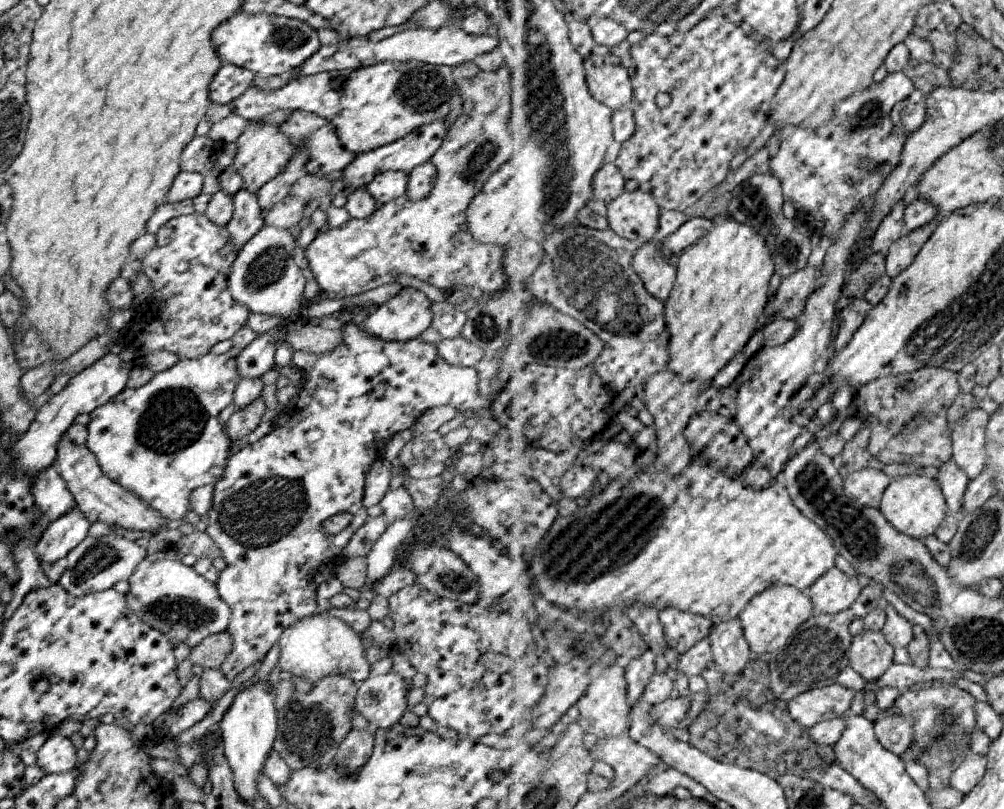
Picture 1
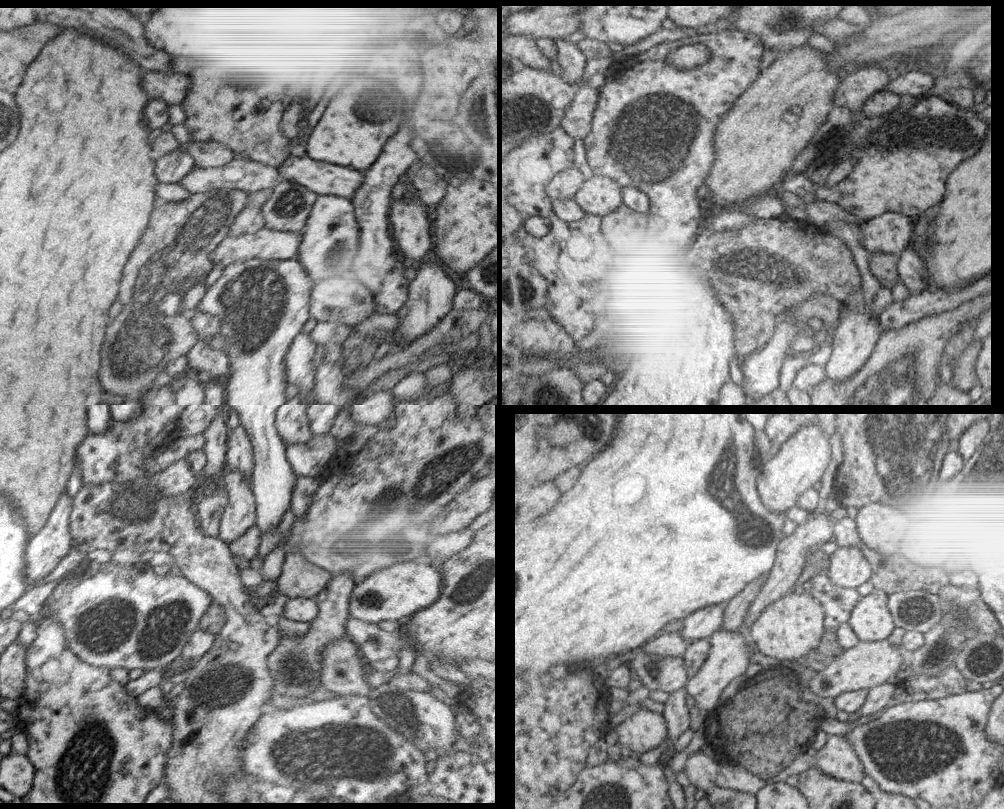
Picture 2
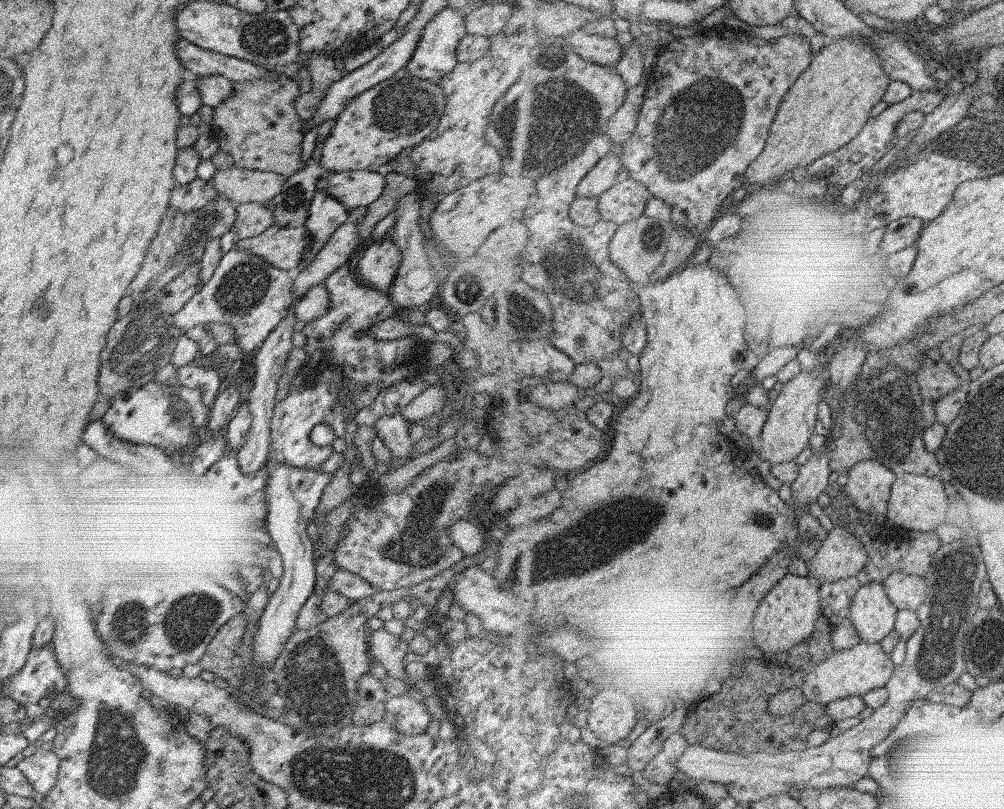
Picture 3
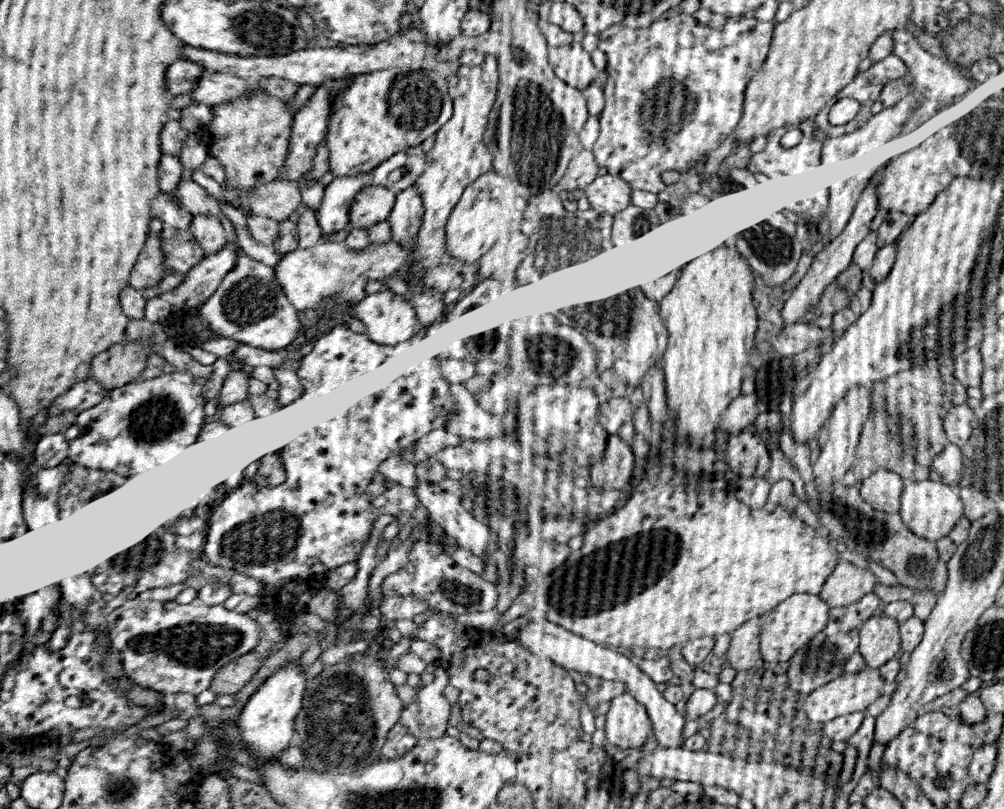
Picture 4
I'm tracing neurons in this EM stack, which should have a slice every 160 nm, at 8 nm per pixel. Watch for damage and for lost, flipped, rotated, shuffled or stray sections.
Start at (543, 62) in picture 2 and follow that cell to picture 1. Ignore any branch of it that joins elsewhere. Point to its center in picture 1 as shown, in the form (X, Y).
(608, 78)

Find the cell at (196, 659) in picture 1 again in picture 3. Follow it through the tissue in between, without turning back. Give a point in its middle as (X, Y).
(217, 661)

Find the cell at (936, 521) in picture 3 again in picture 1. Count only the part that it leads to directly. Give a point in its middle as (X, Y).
(916, 505)

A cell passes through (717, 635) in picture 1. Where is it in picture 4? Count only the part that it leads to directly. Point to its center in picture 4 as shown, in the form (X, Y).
(746, 653)

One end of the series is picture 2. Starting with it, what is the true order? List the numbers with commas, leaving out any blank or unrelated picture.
2, 3, 4, 1

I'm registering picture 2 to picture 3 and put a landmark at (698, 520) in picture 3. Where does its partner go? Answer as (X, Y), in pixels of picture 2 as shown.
(703, 532)

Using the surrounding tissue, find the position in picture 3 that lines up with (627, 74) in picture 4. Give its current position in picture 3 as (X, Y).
(674, 71)

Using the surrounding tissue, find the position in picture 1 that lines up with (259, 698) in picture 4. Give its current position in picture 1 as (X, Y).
(239, 675)

